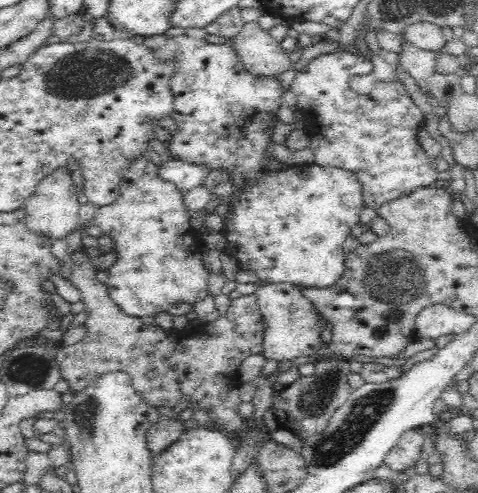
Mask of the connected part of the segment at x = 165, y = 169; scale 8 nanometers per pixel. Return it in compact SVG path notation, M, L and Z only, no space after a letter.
M169 158L160 168L160 177L172 181L182 192L201 186L212 171L208 163L192 163L192 160Z

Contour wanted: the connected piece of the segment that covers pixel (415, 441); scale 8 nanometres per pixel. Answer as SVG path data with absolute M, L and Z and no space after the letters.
M422 429L407 431L401 436L396 446L390 449L383 463L389 466L393 474L416 464L419 460L423 439Z

